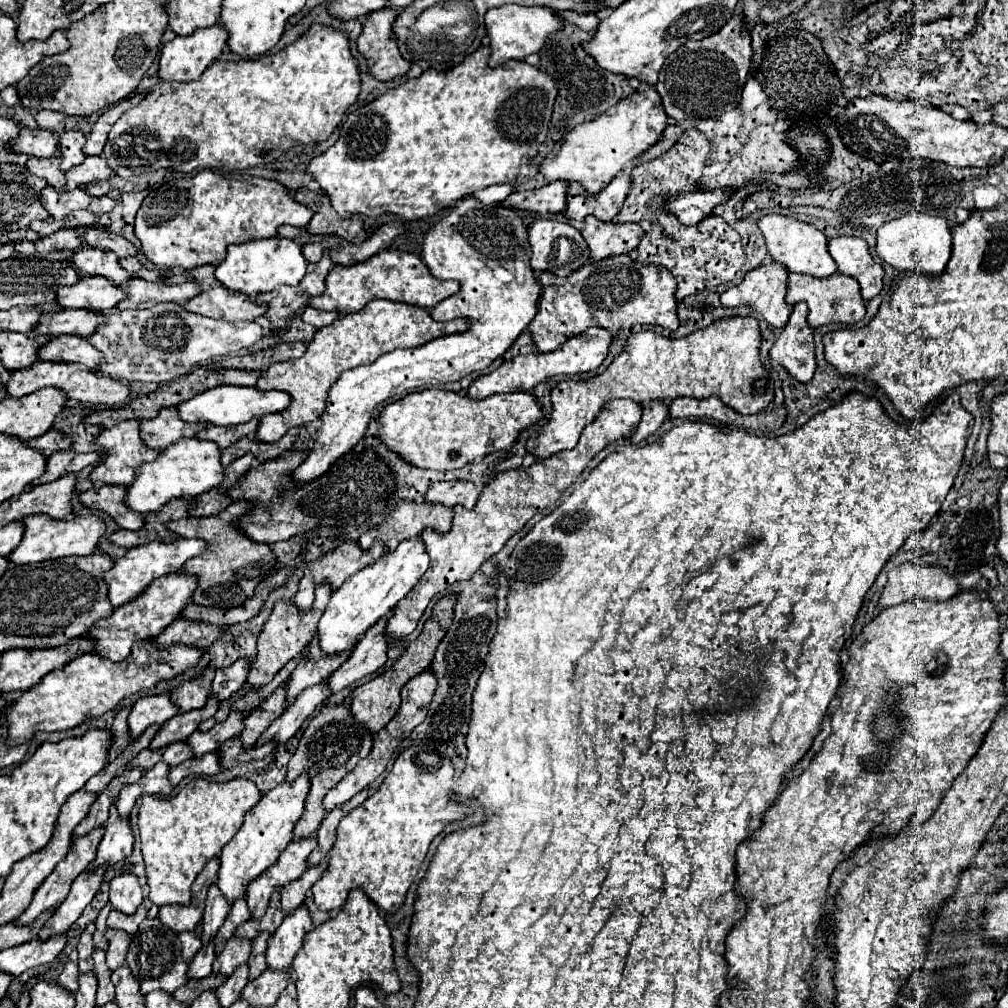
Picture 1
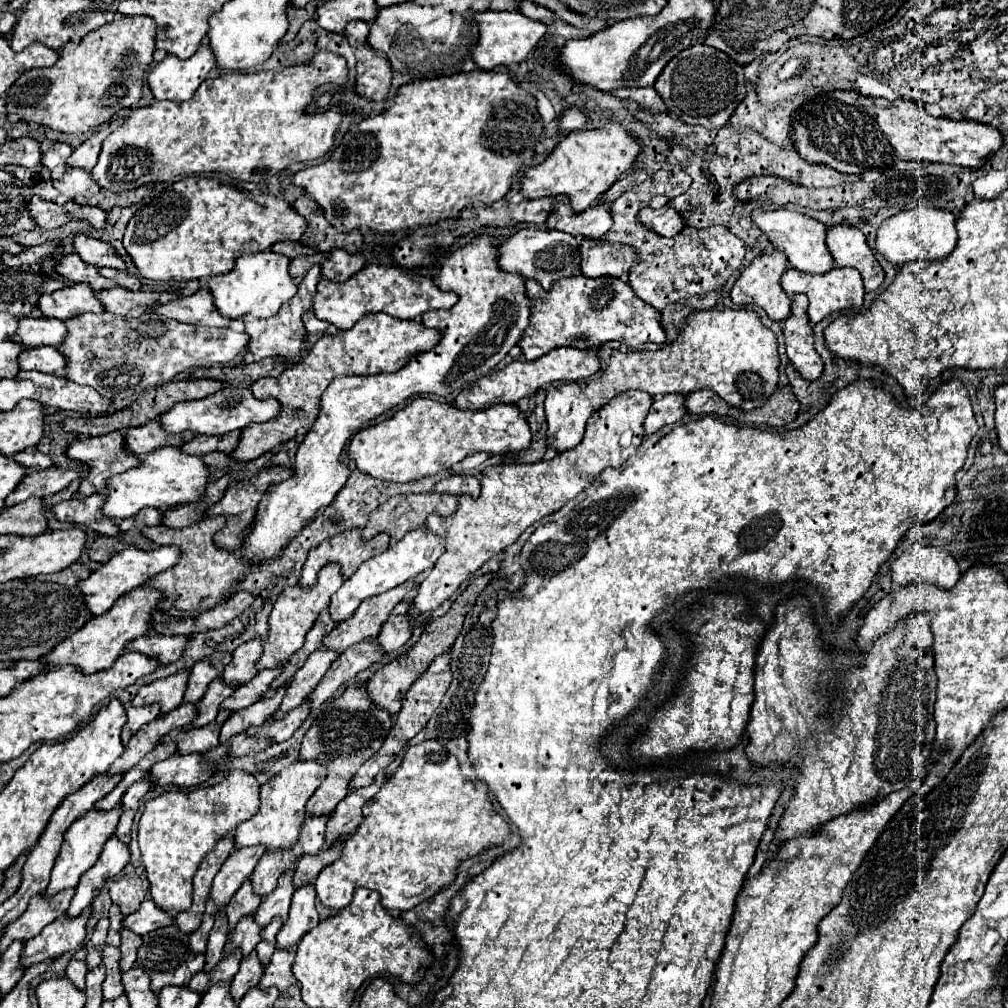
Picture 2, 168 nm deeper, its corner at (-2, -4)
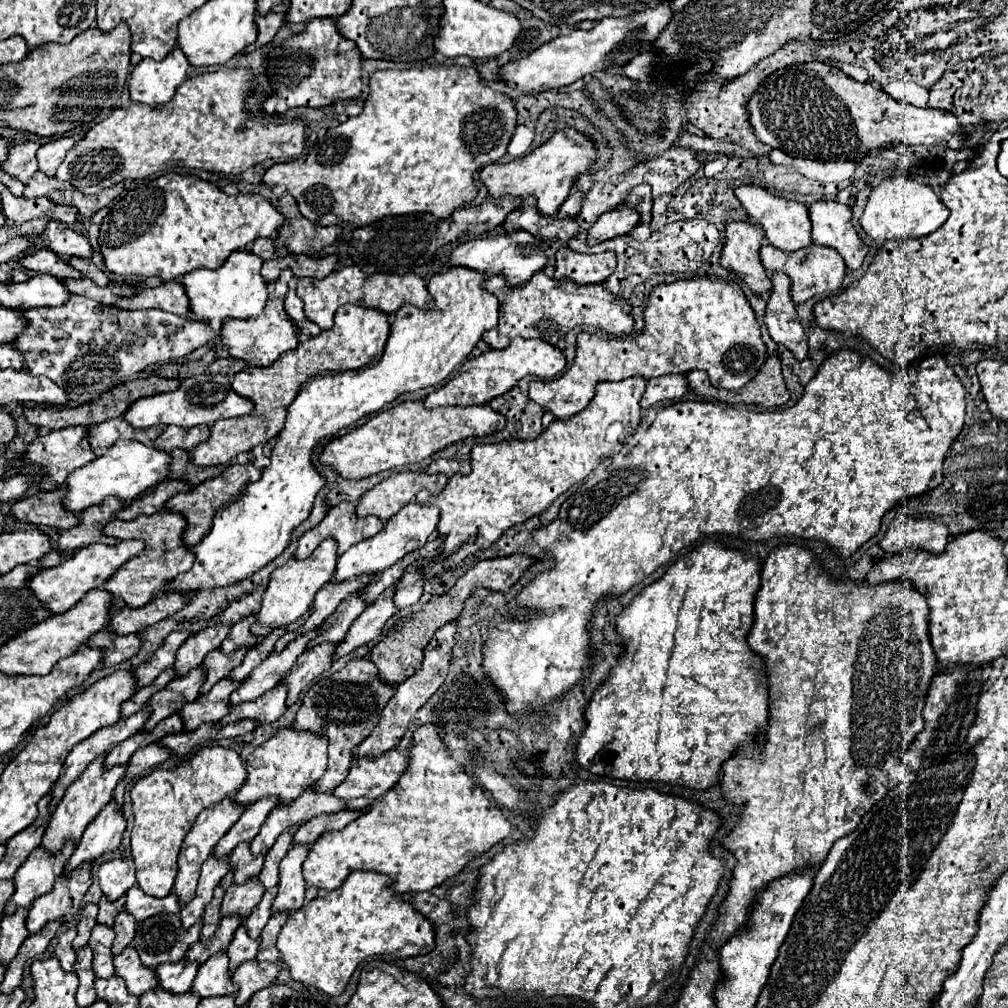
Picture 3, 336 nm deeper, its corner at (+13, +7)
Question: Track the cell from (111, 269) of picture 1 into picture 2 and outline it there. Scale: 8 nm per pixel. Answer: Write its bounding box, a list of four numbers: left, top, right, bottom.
[56,253,116,291]

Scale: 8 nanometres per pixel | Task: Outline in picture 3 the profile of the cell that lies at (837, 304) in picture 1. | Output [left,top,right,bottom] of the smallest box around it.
[761,244,847,304]

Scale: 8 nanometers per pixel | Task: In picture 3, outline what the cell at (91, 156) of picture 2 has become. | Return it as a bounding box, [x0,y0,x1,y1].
[37,132,85,176]

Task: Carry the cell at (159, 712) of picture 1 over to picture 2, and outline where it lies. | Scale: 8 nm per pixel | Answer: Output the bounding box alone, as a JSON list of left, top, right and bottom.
[132,669,190,713]

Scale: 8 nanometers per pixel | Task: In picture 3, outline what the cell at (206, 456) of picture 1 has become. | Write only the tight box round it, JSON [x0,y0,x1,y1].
[63,440,171,512]

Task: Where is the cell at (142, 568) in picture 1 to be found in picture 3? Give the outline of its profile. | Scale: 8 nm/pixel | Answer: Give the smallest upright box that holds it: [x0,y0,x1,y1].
[29,540,145,614]

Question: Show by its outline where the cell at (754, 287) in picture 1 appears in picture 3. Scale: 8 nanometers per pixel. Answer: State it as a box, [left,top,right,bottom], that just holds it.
[721,222,771,296]

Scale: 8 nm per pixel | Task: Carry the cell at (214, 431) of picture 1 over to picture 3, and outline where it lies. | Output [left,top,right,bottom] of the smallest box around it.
[155,426,187,452]

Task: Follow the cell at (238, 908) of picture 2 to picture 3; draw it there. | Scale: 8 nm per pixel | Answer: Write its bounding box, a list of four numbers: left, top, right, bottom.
[229,844,263,884]

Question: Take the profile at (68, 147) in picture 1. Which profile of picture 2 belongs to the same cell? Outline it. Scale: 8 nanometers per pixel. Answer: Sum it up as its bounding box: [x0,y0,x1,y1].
[42,143,74,179]

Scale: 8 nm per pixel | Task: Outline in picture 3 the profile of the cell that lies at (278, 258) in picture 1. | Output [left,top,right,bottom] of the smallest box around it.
[183,250,269,320]

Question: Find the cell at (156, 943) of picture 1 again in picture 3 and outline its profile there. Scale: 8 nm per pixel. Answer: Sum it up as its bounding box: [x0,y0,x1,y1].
[131,914,201,968]

